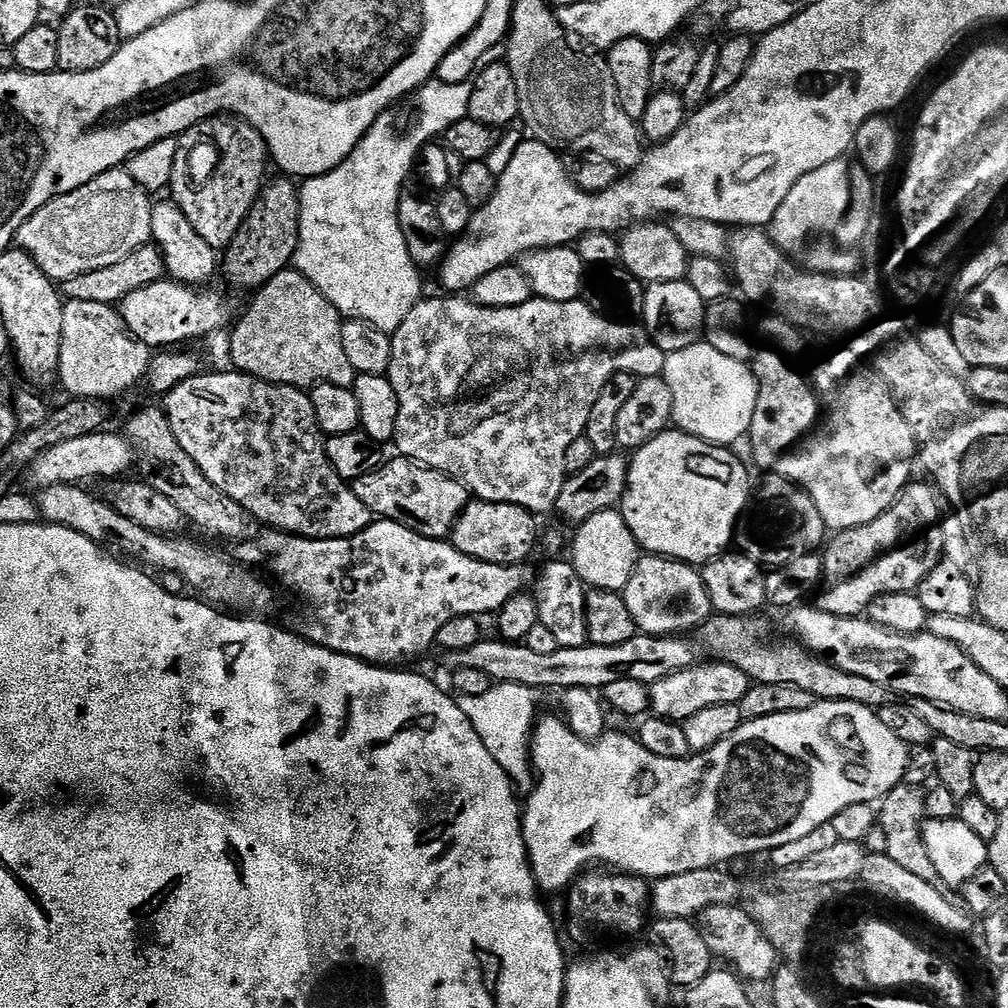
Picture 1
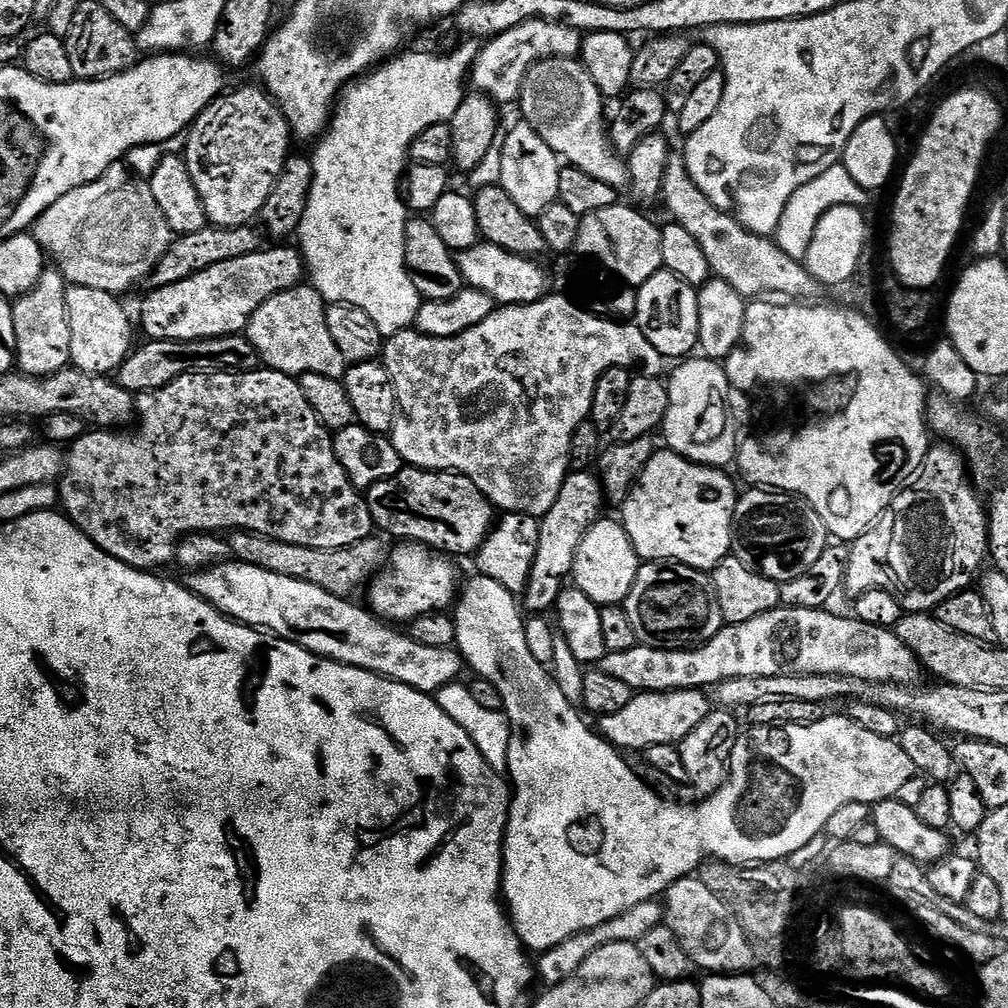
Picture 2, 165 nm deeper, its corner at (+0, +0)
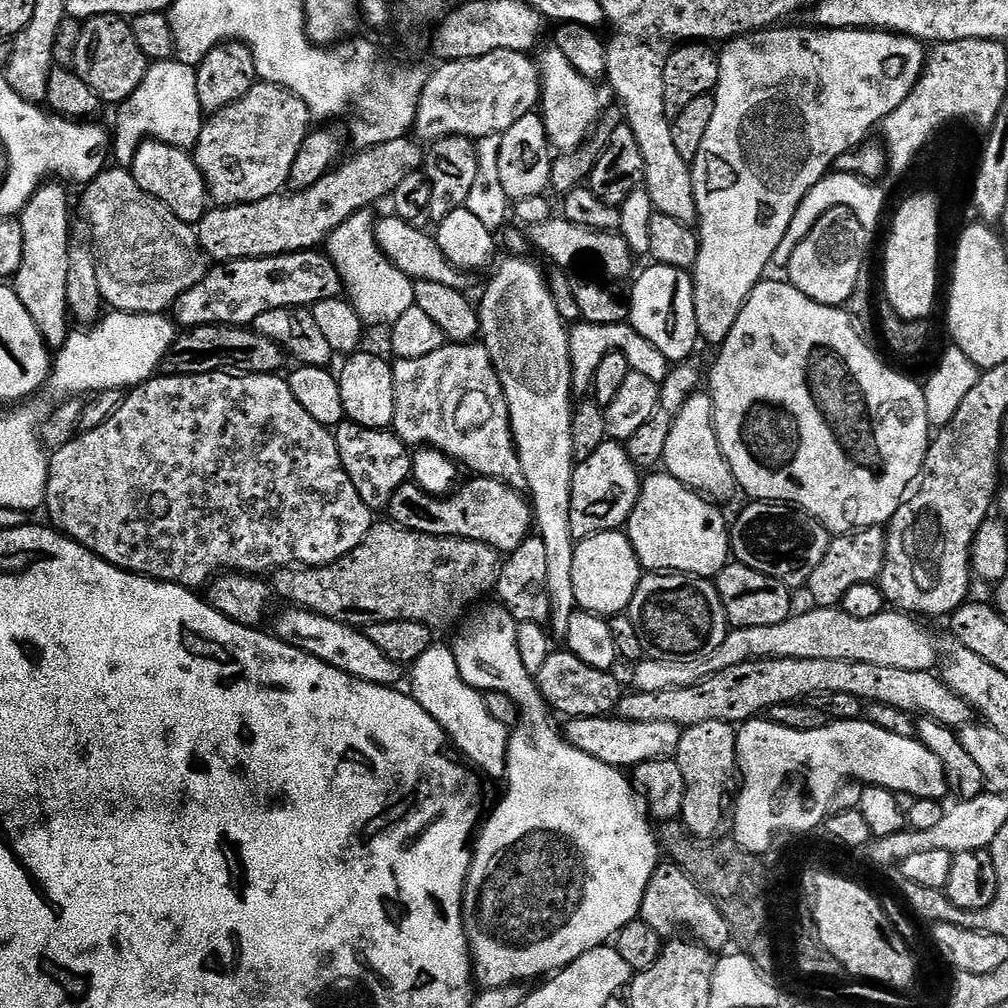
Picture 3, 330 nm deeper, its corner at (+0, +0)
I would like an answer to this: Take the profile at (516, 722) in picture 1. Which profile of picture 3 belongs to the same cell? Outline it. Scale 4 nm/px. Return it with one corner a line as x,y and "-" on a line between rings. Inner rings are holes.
433,643
432,647
426,650
426,654
422,654
422,658
418,658
415,664
411,665
410,672
410,694
420,703
422,710
426,710
426,714
430,714
430,718
434,718
438,726
442,726
449,741
455,747
457,744
469,756
467,759
473,765
477,764
475,767
485,777
493,776
494,779
503,781
508,770
510,729
502,726
502,722
495,720
490,715
490,710
486,710
484,692
478,688
471,688
464,681
451,647
447,643

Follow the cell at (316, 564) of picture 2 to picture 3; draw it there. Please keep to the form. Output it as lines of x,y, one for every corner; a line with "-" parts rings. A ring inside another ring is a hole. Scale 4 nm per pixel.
395,522
387,523
373,523
363,542
333,564
324,564
321,568
293,566
275,569
270,576
273,593
279,599
281,596
282,599
288,600
284,602
289,605
305,608
307,612
317,612
326,618
334,618
334,622
367,626
378,622
409,620
439,630
448,628
451,624
459,625
469,609
479,605
483,601
480,599
495,589
496,574
500,571
502,563
501,553
495,548
473,540
412,532
409,528
401,528

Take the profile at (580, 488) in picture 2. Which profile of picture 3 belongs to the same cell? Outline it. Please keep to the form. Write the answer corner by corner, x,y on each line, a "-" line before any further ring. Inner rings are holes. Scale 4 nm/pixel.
605,440
590,458
579,461
572,469
570,530
573,537
582,541
587,536
623,529
640,497
641,483
641,469
630,458
627,447
614,440

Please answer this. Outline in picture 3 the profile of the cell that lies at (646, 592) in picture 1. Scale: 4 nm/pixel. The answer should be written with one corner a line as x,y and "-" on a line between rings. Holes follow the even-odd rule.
654,572
641,575
638,590
628,607
627,616
639,630
645,645
664,658
690,660
718,650
730,630
722,598
715,583
703,576
679,572

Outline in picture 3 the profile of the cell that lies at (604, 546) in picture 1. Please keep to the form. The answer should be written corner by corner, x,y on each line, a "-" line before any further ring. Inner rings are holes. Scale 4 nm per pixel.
617,530
587,536
585,540
577,543
574,554
574,598
577,609
605,618
627,613
630,602
634,598
634,590
638,590
640,585
641,575
640,559
636,557
634,546
628,541
623,531

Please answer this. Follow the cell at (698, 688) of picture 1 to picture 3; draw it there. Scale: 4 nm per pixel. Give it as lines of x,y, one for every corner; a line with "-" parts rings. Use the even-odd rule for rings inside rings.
574,716
563,725
562,735
578,750
621,770
631,770
642,762
675,757
682,731
674,722
630,722
606,716

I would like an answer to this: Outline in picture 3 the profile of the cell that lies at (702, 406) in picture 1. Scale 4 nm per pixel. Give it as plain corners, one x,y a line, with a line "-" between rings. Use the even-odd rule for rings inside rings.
707,391
695,392
686,402
686,406
682,406
682,414
674,418
662,464
670,475
678,478
678,482
713,501
721,502
720,500
726,499
732,491
737,491
738,485
734,474
720,449
716,423
712,417
712,397

